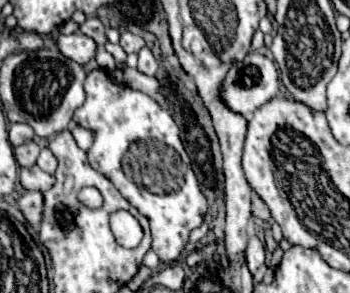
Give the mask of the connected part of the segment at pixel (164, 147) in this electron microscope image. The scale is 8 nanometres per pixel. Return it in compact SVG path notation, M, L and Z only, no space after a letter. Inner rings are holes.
M93 68L87 74L85 92L87 100L77 108L73 120L95 134L93 146L87 150L89 164L111 180L131 206L147 216L159 260L167 266L177 264L191 230L203 224L207 200L191 170L191 158L183 148L175 120L145 92L115 82L103 68Z

